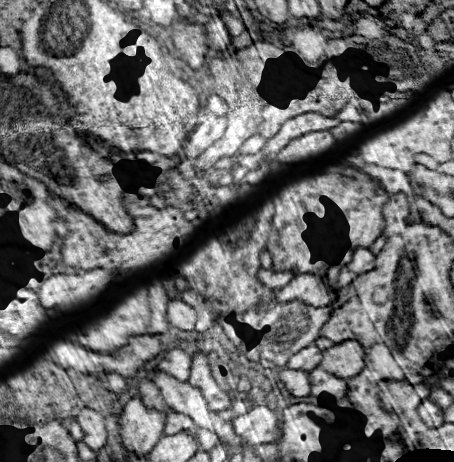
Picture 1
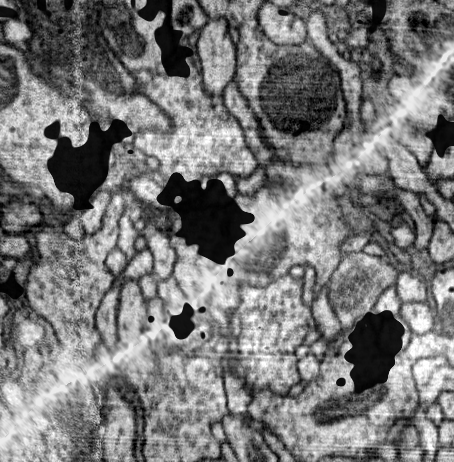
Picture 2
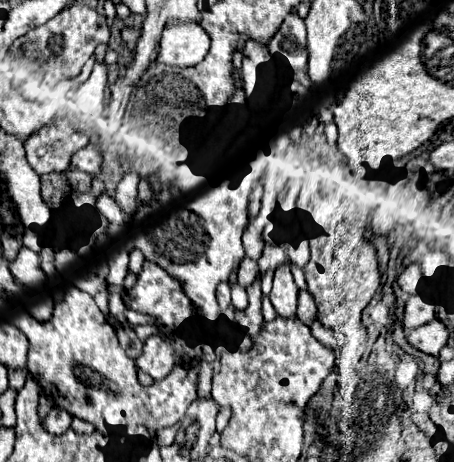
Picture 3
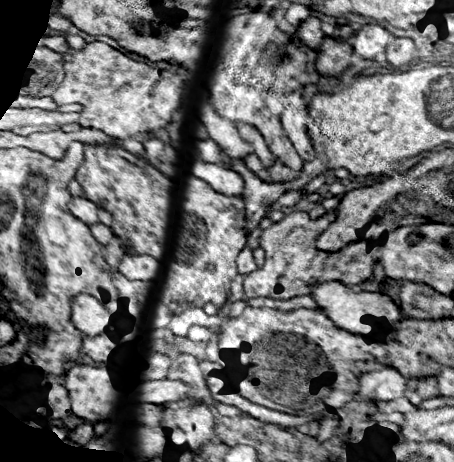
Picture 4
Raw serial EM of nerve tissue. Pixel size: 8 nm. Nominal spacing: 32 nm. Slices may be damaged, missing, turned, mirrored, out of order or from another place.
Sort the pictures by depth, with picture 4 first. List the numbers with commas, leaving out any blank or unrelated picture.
4, 1, 2, 3

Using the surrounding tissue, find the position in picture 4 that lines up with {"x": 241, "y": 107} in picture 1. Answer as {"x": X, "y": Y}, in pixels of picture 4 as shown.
{"x": 266, "y": 93}

